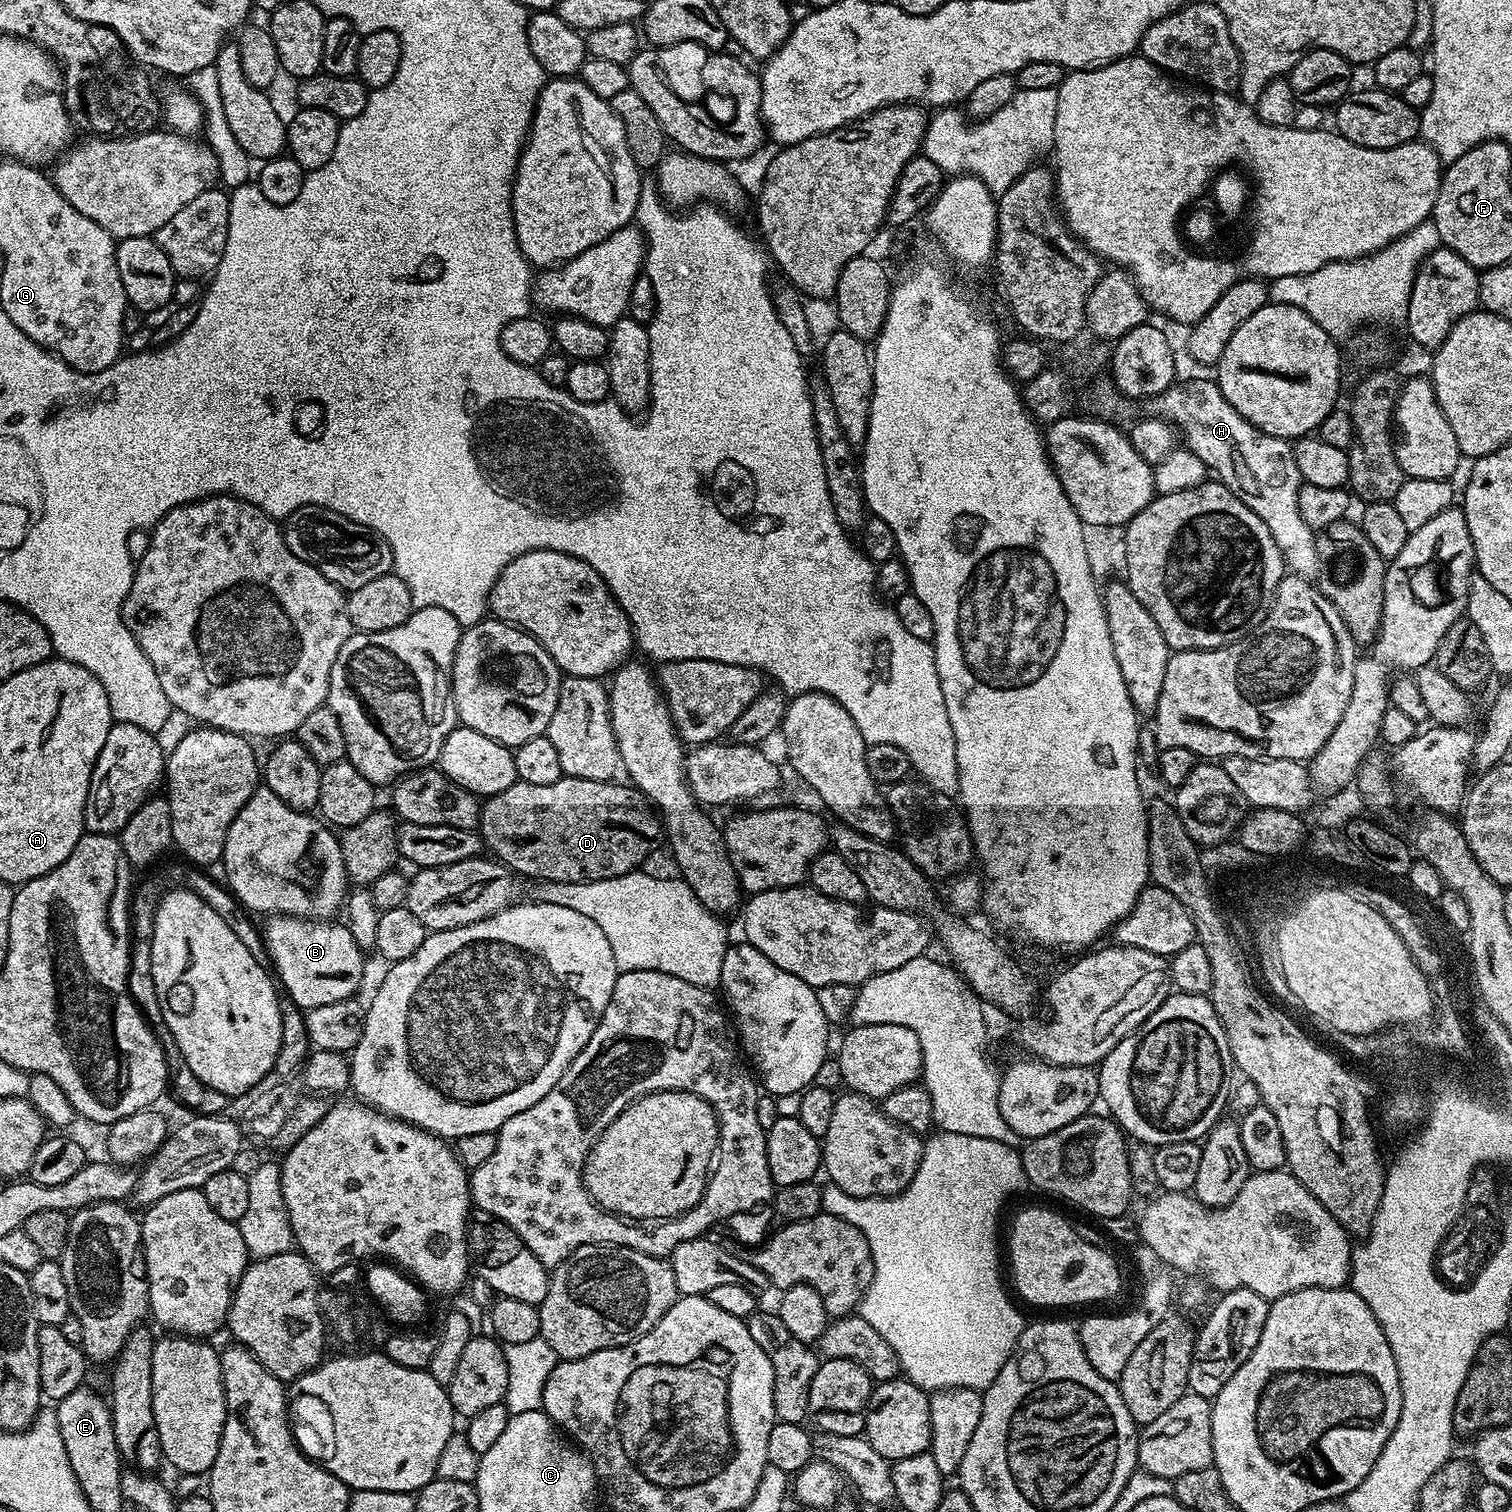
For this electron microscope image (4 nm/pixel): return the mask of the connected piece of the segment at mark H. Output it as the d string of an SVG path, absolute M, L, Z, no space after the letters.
M1215 379L1181 380L1174 382L1162 394L1152 397L1146 404L1147 415L1157 416L1159 420L1167 420L1173 425L1182 437L1183 447L1189 448L1198 458L1202 458L1205 469L1215 474L1220 483L1237 496L1243 504L1250 506L1262 522L1266 522L1266 530L1270 530L1270 538L1278 546L1278 550L1284 553L1284 563L1293 573L1308 574L1316 567L1316 538L1314 530L1302 522L1298 514L1298 490L1302 483L1300 471L1294 462L1292 454L1293 445L1289 441L1266 434L1258 430L1222 394L1219 384Z

